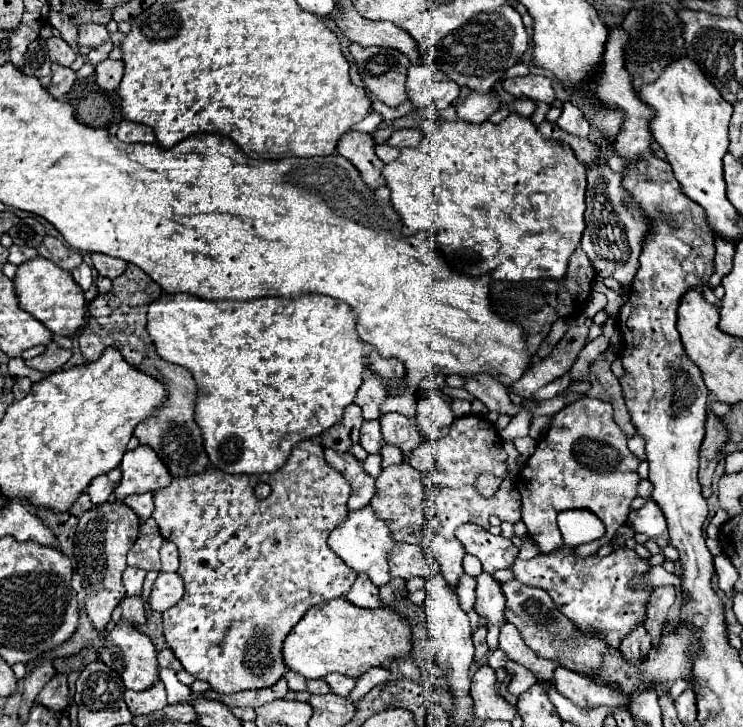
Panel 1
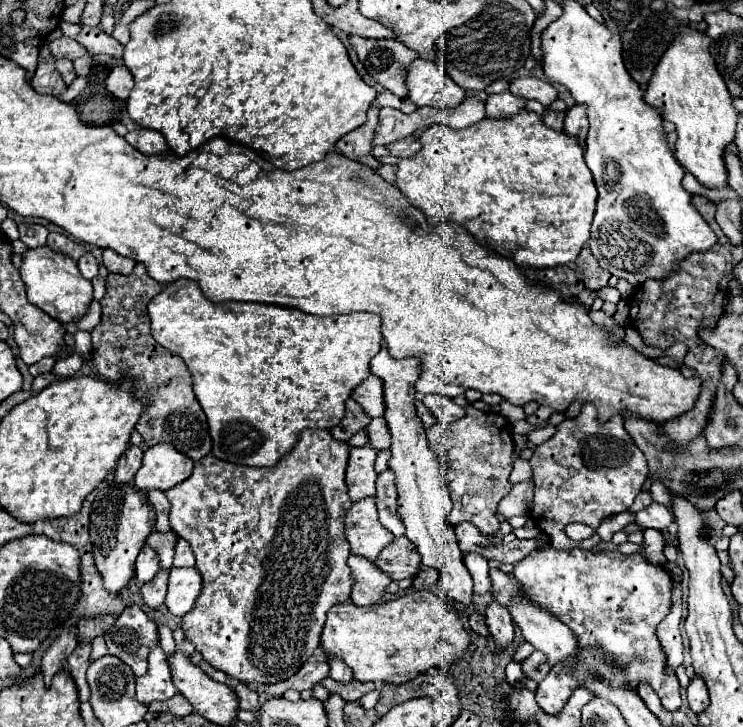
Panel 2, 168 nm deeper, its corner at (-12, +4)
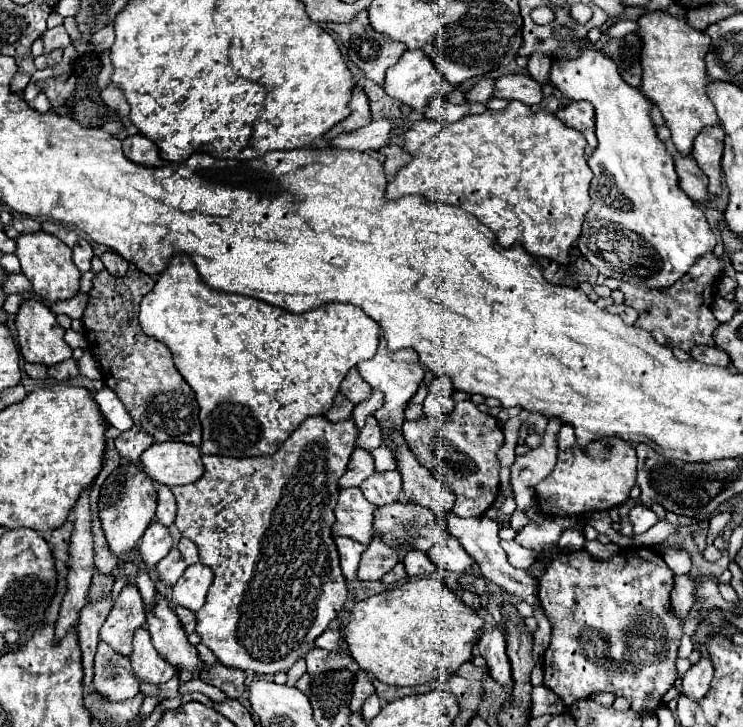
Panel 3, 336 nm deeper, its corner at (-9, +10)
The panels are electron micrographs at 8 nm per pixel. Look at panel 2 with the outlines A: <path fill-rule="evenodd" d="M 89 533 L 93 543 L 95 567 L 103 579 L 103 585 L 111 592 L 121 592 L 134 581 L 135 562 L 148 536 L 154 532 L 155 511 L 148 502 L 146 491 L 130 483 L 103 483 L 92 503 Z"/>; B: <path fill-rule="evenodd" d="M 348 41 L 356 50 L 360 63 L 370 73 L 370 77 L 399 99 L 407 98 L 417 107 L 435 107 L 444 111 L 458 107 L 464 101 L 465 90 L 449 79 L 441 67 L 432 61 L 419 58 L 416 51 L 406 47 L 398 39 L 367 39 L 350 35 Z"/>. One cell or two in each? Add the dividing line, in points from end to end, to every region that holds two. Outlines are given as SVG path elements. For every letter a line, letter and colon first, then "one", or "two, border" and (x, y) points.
A: one
B: two, border (418, 58), (405, 69), (403, 83), (407, 89), (407, 97)

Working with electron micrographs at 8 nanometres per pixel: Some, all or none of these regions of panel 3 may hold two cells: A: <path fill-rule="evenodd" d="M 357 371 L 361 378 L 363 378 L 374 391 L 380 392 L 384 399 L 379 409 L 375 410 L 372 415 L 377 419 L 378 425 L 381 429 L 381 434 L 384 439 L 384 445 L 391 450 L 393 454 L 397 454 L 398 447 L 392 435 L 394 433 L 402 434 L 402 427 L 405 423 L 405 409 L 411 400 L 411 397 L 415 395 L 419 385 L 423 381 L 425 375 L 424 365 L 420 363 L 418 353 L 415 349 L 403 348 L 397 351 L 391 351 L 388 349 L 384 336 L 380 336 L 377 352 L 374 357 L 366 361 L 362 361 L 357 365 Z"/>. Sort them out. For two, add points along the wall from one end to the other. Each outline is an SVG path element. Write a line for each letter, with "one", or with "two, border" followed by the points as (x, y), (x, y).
A: one

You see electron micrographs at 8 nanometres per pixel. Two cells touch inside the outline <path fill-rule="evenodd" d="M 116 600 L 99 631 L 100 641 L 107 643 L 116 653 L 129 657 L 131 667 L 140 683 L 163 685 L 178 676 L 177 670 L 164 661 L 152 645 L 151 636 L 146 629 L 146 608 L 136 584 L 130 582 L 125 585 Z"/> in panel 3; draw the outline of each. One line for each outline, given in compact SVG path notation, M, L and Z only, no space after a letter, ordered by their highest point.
M130 582L119 593L107 619L99 631L104 641L123 656L133 653L133 637L137 629L146 626L146 608L136 584Z
M146 626L137 629L134 634L133 653L130 653L129 660L140 683L163 685L178 676L177 670L156 652Z

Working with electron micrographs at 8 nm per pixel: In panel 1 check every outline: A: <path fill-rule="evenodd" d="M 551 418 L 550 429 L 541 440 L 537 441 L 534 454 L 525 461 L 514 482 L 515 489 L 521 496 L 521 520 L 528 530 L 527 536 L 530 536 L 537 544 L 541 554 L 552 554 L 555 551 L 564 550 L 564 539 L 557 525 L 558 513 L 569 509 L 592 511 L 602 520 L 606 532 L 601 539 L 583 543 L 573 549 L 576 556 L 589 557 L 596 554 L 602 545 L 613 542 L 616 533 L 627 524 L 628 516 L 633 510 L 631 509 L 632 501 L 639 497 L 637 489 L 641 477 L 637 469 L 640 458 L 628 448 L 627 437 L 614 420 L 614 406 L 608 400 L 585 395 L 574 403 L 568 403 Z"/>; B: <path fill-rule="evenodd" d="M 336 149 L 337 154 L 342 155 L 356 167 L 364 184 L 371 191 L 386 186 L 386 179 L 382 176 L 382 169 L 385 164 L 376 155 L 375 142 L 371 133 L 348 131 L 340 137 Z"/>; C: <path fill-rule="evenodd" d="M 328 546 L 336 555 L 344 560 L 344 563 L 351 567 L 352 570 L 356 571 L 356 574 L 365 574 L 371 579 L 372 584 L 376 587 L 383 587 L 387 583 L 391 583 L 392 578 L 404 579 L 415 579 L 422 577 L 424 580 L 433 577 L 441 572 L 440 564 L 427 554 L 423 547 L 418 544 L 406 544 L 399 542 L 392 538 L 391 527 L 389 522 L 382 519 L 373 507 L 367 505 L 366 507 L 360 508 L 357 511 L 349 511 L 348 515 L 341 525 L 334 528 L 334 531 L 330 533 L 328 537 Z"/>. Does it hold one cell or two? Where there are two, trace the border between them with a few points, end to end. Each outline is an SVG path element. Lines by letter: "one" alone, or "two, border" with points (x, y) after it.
A: one
B: one
C: two, border (398, 543), (388, 558), (390, 573), (393, 577)

